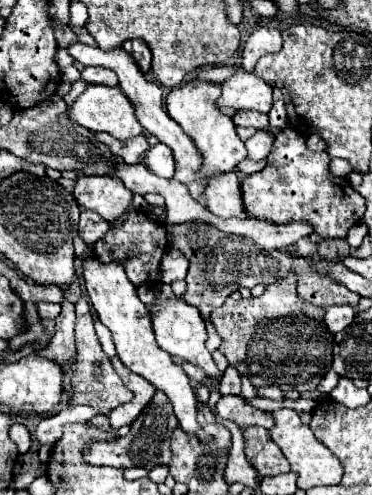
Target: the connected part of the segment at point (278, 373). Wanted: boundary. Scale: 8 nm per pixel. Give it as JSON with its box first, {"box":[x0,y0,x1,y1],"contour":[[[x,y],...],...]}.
{"box":[212,274,334,390],"contour":[[[294,274],[266,286],[264,294],[248,300],[228,298],[212,312],[212,322],[222,336],[220,352],[254,386],[280,386],[288,390],[316,390],[324,374],[332,368],[334,336],[322,322],[324,310],[298,300]]]}

